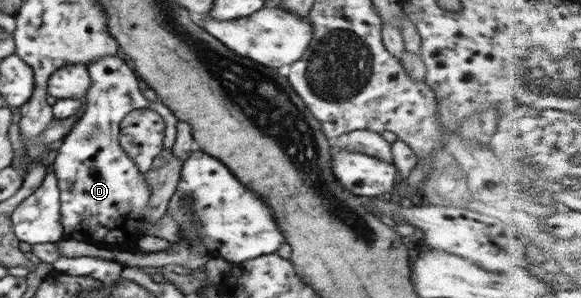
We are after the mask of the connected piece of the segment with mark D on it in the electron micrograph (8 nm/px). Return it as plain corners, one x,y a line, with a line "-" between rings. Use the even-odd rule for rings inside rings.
106,55
91,62
88,69
91,85
83,99
85,108
79,116
70,132
56,145
58,155
53,161
53,173
56,175
58,188
60,191
60,222
64,229
63,239
73,241
85,241
93,245
110,250
123,250
128,252
145,252
138,249
136,242
145,234
138,230
144,219
143,209
148,206
150,200
150,189
144,173
139,171
135,162
123,151
119,139
120,121
130,112
137,109
148,108
156,111
165,122
164,138
162,146
171,149
177,137
175,129
178,119
167,106
159,100
147,101
143,92
139,89
137,75
133,72
133,67
127,65
127,59
121,55

